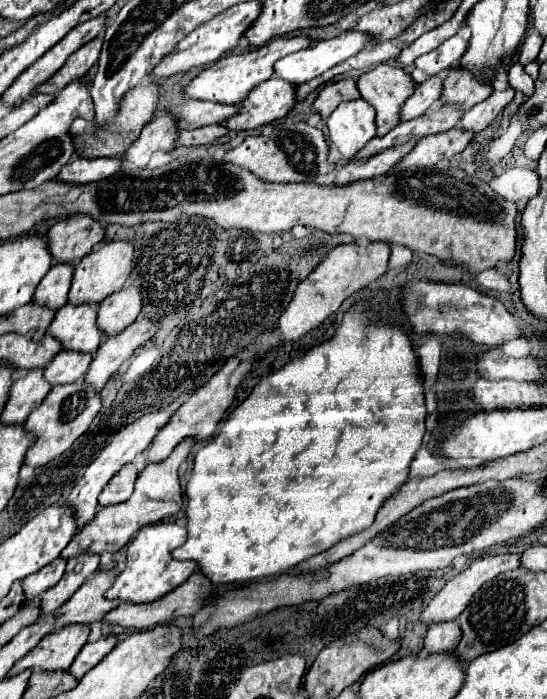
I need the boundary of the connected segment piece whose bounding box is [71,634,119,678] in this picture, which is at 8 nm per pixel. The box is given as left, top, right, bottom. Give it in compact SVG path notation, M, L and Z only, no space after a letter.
M115 634L109 636L101 636L97 642L87 642L81 652L77 654L75 662L71 664L71 672L75 672L77 678L81 678L83 674L87 674L93 666L97 666L115 646L117 646L119 638Z

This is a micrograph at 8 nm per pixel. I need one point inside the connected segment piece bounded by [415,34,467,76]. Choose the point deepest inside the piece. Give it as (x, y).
(438, 60)

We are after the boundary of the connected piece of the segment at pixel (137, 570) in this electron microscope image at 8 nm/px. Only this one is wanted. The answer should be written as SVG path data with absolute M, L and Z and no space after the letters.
M157 522L149 524L139 530L135 540L127 548L127 566L125 570L117 576L115 584L105 592L109 598L121 598L121 600L131 600L131 602L153 602L161 598L163 594L171 592L179 584L183 584L195 570L197 562L187 560L175 560L171 552L181 546L187 540L187 528L177 522Z

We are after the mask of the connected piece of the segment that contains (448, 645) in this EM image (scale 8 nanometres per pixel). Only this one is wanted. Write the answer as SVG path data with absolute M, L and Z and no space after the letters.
M441 622L427 630L425 636L425 650L429 654L441 654L455 650L455 644L459 644L459 626L457 622Z

